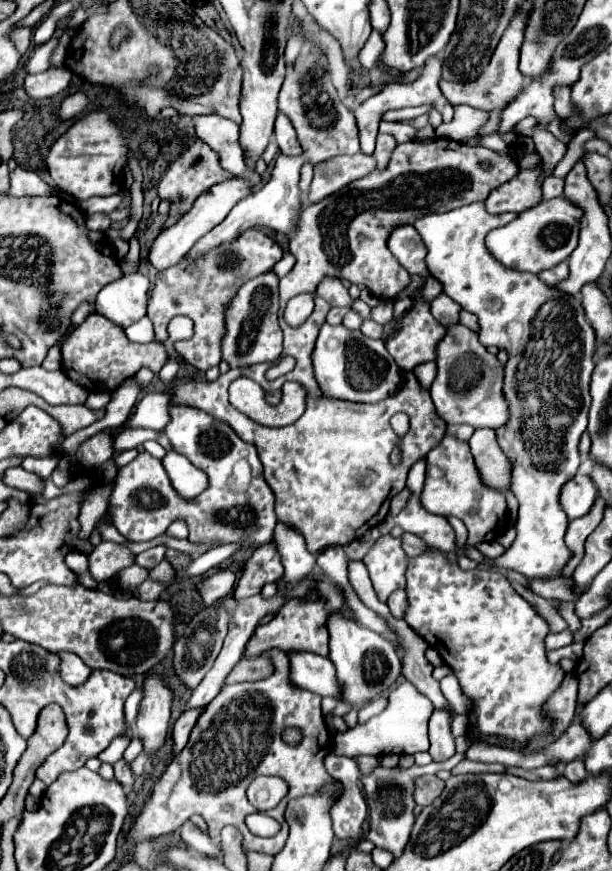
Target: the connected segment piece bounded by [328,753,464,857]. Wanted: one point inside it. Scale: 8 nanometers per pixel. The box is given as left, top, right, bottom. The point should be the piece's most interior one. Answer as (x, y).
(388, 791)

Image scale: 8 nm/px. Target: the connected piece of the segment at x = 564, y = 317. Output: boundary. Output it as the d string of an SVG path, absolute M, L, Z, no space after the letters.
M472 203L448 213L432 213L414 223L420 233L424 245L428 247L426 265L442 285L444 291L462 305L462 309L474 313L480 321L480 341L484 345L498 345L508 349L508 369L506 369L506 385L504 395L510 403L510 421L498 429L498 443L512 461L512 493L520 503L520 513L516 521L518 535L510 549L504 551L502 557L488 561L490 565L512 569L530 579L544 579L552 575L560 575L560 569L570 559L570 549L564 545L564 533L568 529L568 517L560 507L560 489L566 481L570 481L580 465L580 459L574 455L560 455L556 461L556 437L574 435L568 431L546 431L546 427L586 427L588 425L588 409L590 409L590 375L594 371L594 341L596 333L584 315L580 305L580 295L560 293L560 289L546 285L534 273L518 273L500 265L484 247L484 237L506 223L516 219L516 213L500 213L492 215L486 211L486 205Z

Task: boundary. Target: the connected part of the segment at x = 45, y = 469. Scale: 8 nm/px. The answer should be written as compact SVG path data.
M50 456L42 459L27 457L23 460L21 466L27 471L36 473L39 477L46 480L51 476L59 461L60 459L57 456Z

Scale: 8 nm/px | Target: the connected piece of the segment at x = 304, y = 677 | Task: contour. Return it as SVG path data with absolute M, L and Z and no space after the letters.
M290 653L290 679L300 689L308 689L320 697L334 697L340 701L336 669L328 657L318 657L312 653Z

